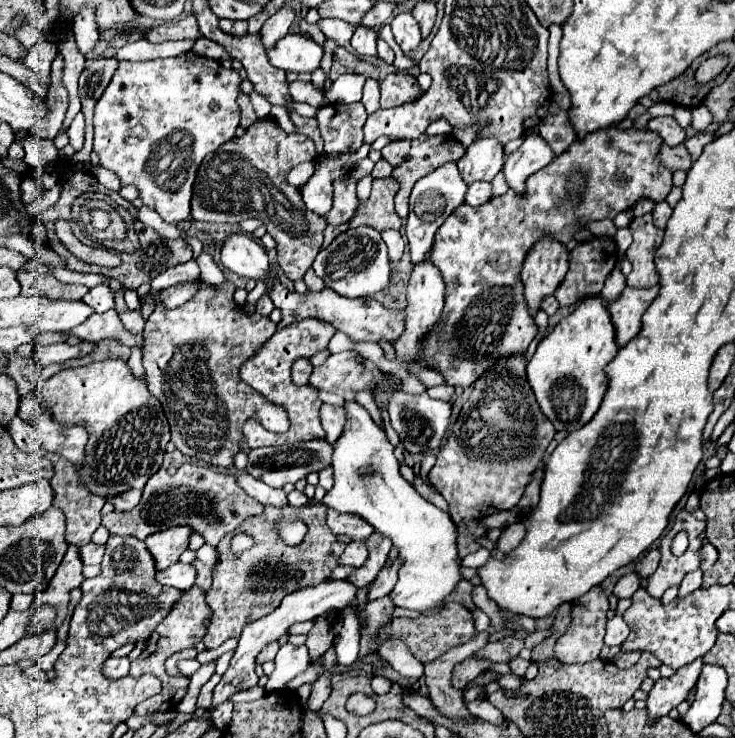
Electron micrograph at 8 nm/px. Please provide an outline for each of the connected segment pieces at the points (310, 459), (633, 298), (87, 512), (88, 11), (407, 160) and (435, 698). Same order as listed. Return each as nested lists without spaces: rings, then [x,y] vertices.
[[[308,440],[304,444],[284,444],[284,446],[270,446],[270,448],[256,448],[248,452],[246,470],[250,476],[262,480],[272,488],[282,488],[284,484],[296,484],[300,478],[320,472],[328,466],[332,456],[332,444],[326,440]]]
[[[658,286],[648,290],[624,288],[624,292],[616,298],[616,302],[606,304],[616,330],[616,344],[620,348],[626,346],[640,332],[642,314],[652,304],[656,294],[658,294]]]
[[[56,456],[56,474],[54,474],[54,482],[50,482],[54,490],[52,504],[60,508],[66,516],[66,542],[84,546],[90,542],[94,530],[100,526],[100,510],[104,506],[104,500],[88,494],[88,490],[82,490],[82,486],[76,480],[78,480],[78,474],[76,474],[74,464],[70,460],[64,460],[62,456]]]
[[[84,6],[84,10],[80,10],[76,14],[72,32],[76,36],[76,44],[82,54],[86,54],[88,50],[92,50],[96,46],[98,28],[96,28],[96,20],[94,20],[94,6]]]
[[[426,134],[416,140],[396,140],[396,142],[388,144],[386,148],[382,148],[384,160],[388,160],[392,166],[390,176],[400,184],[400,192],[396,194],[396,214],[400,218],[408,216],[408,196],[410,196],[416,180],[420,180],[422,176],[430,174],[432,170],[436,170],[438,166],[442,166],[446,162],[460,160],[464,156],[464,152],[466,152],[466,148],[454,136],[426,136]]]
[[[480,632],[476,636],[472,636],[472,640],[468,640],[462,646],[454,646],[448,652],[444,652],[440,658],[424,664],[424,680],[430,692],[430,700],[434,702],[434,706],[454,718],[466,718],[472,720],[472,714],[468,712],[468,708],[462,704],[462,692],[456,690],[450,682],[452,678],[452,670],[458,662],[466,660],[468,656],[472,656],[478,648],[488,644],[488,632]]]

